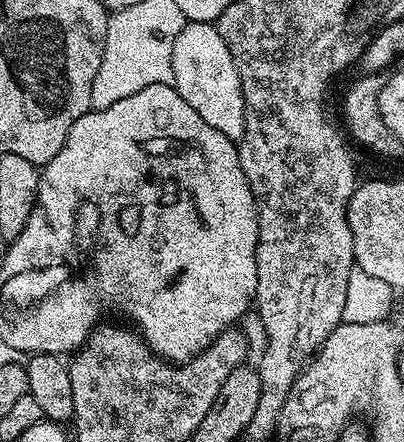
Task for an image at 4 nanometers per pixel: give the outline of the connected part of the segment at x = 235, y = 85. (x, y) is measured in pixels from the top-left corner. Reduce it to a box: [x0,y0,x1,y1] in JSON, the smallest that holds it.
[171,22,245,141]

